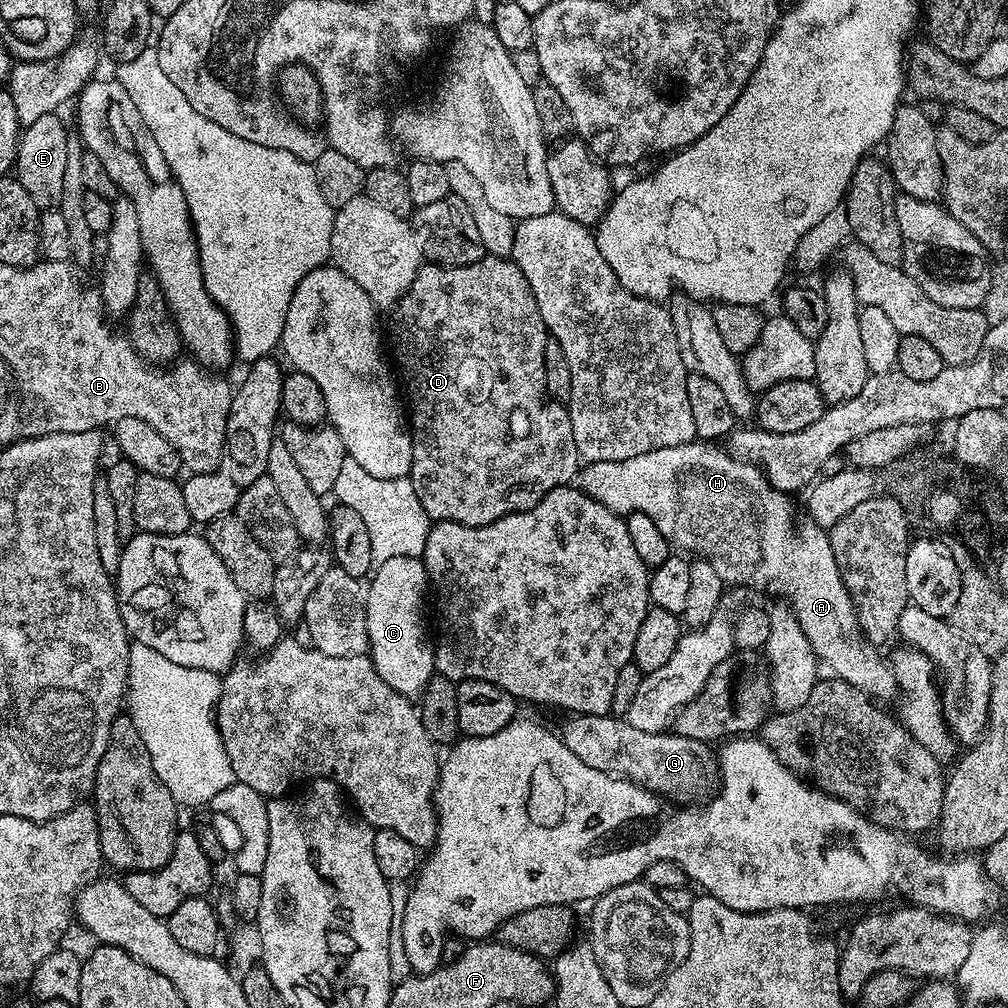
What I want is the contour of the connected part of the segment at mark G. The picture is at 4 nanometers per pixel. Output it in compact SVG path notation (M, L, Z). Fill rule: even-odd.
M572 714L567 717L564 724L562 739L570 750L570 754L578 754L586 766L594 770L602 770L607 776L614 776L617 780L628 780L636 784L639 788L645 788L648 792L654 792L657 796L668 802L675 802L684 806L695 796L700 796L708 788L708 779L713 779L718 768L718 760L711 752L709 745L703 740L677 736L671 730L662 732L647 732L637 730L635 726L630 726L627 719L617 718L615 715L606 716L581 716Z

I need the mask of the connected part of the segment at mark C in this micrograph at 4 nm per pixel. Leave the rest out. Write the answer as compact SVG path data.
M403 556L376 564L367 584L364 597L367 655L378 678L382 678L390 690L409 698L419 697L438 668L428 632L424 629L424 595L427 592L429 595L430 581L423 559Z

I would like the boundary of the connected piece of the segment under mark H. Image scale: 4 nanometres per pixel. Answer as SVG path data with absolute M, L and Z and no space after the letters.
M697 438L691 444L666 446L662 450L638 454L638 458L585 463L578 473L578 487L590 498L602 502L602 506L625 518L631 512L646 514L646 518L651 518L654 526L662 530L669 545L676 547L677 544L685 548L680 549L685 553L693 552L693 557L709 560L724 579L725 585L741 584L747 590L752 590L759 581L754 572L756 564L764 564L764 580L772 576L772 572L768 572L768 544L772 544L772 536L764 536L764 520L768 520L768 512L764 512L764 508L752 500L752 492L756 492L756 488L748 484L748 476L740 476L740 468L744 468L747 462L732 456L719 443Z

